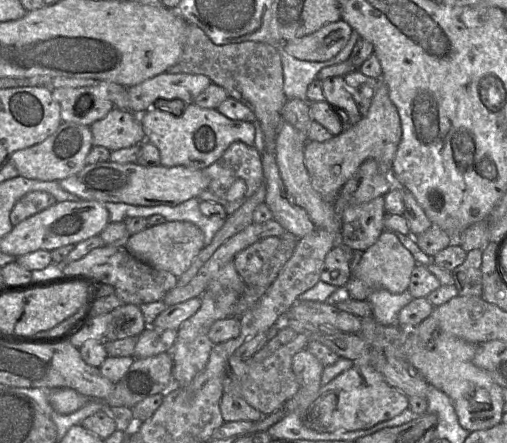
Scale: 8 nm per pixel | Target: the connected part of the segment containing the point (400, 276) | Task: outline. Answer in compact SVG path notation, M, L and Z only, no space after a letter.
M384 230L378 240L364 252L354 252L351 261L351 278L345 285L350 298L367 300L377 289L384 289L393 294L408 290L410 276L417 265L411 252L400 242L392 231Z

